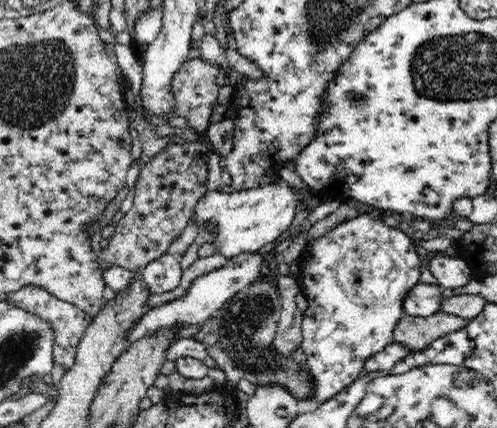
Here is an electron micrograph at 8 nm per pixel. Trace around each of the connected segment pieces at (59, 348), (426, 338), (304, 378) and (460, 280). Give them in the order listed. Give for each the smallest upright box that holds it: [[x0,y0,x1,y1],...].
[[1,285,92,371],[392,310,467,351],[194,282,314,402],[429,253,472,288]]

